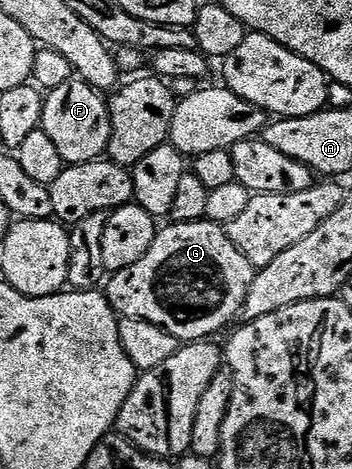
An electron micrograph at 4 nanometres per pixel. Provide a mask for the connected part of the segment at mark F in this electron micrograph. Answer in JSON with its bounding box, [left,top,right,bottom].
[41,79,111,165]

